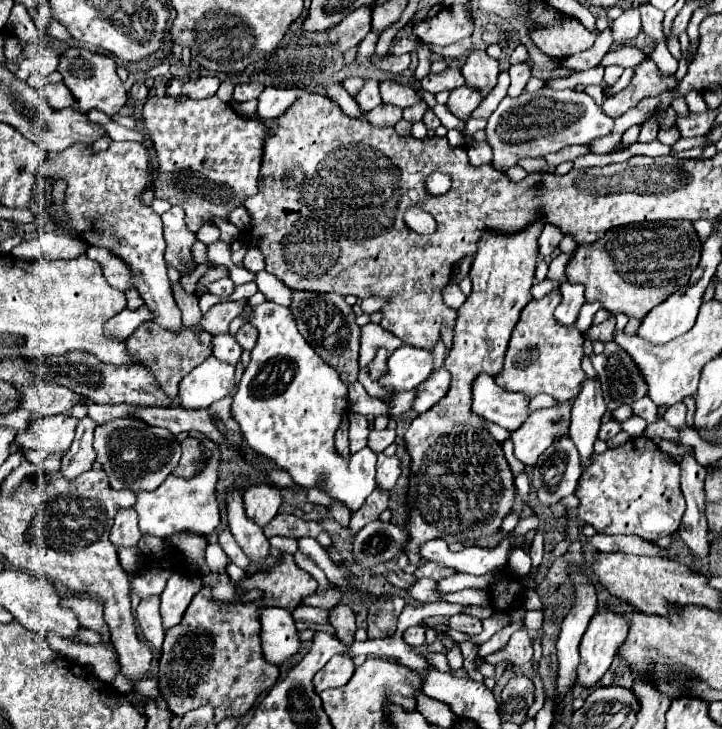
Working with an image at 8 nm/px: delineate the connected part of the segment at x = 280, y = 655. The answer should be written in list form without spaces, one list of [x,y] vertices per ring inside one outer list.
[[[264,606],[260,610],[260,624],[262,654],[270,664],[282,664],[298,652],[300,638],[294,626],[292,612],[280,606]]]

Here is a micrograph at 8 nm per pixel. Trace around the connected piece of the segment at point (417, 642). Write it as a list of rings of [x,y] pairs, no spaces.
[[[412,626],[404,632],[404,642],[412,648],[416,646],[422,646],[424,644],[424,628],[422,626]]]

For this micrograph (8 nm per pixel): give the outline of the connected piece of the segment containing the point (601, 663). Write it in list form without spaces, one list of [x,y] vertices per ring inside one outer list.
[[[598,610],[580,642],[580,666],[576,682],[584,688],[596,686],[610,668],[618,646],[626,640],[628,622],[612,610]]]

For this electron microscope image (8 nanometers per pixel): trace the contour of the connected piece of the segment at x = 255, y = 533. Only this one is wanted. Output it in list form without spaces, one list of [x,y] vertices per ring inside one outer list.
[[[238,492],[228,498],[228,524],[234,540],[240,544],[244,554],[254,564],[264,564],[270,556],[270,542],[264,536],[262,528],[258,528],[250,518],[246,518],[242,496]]]

